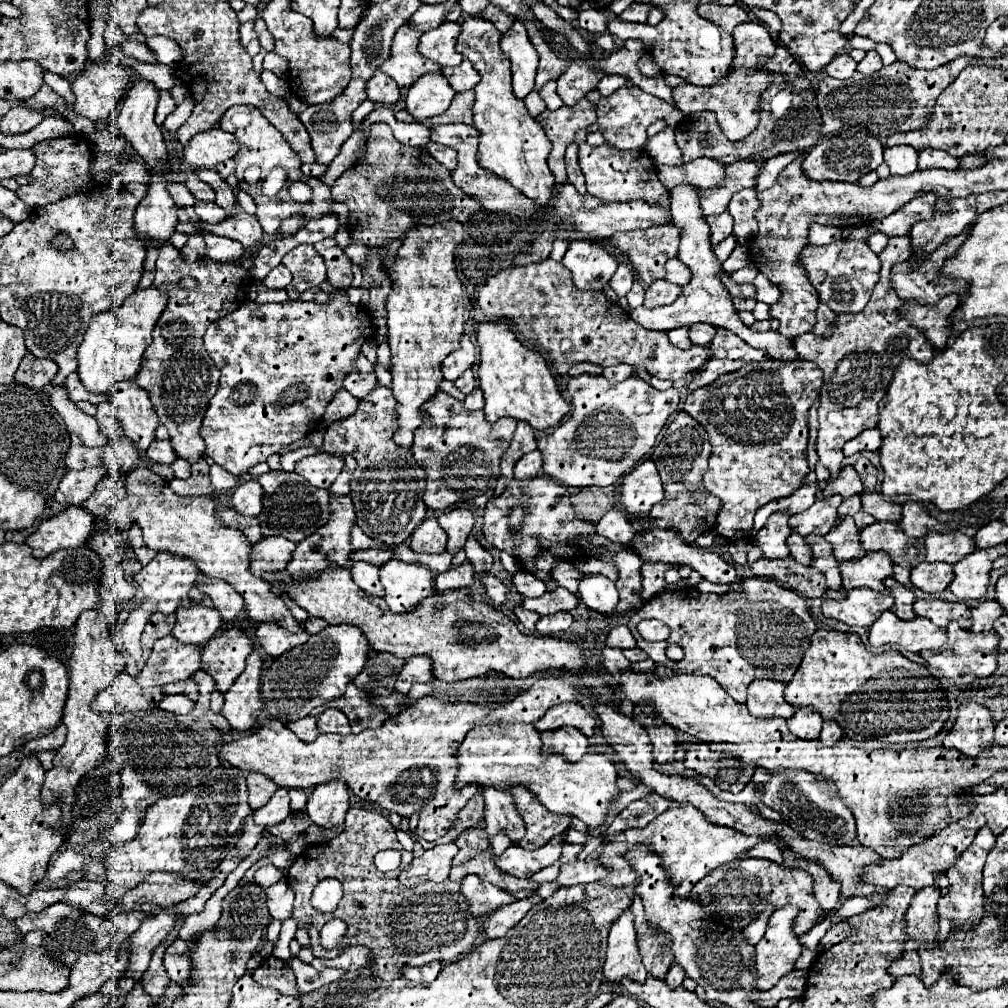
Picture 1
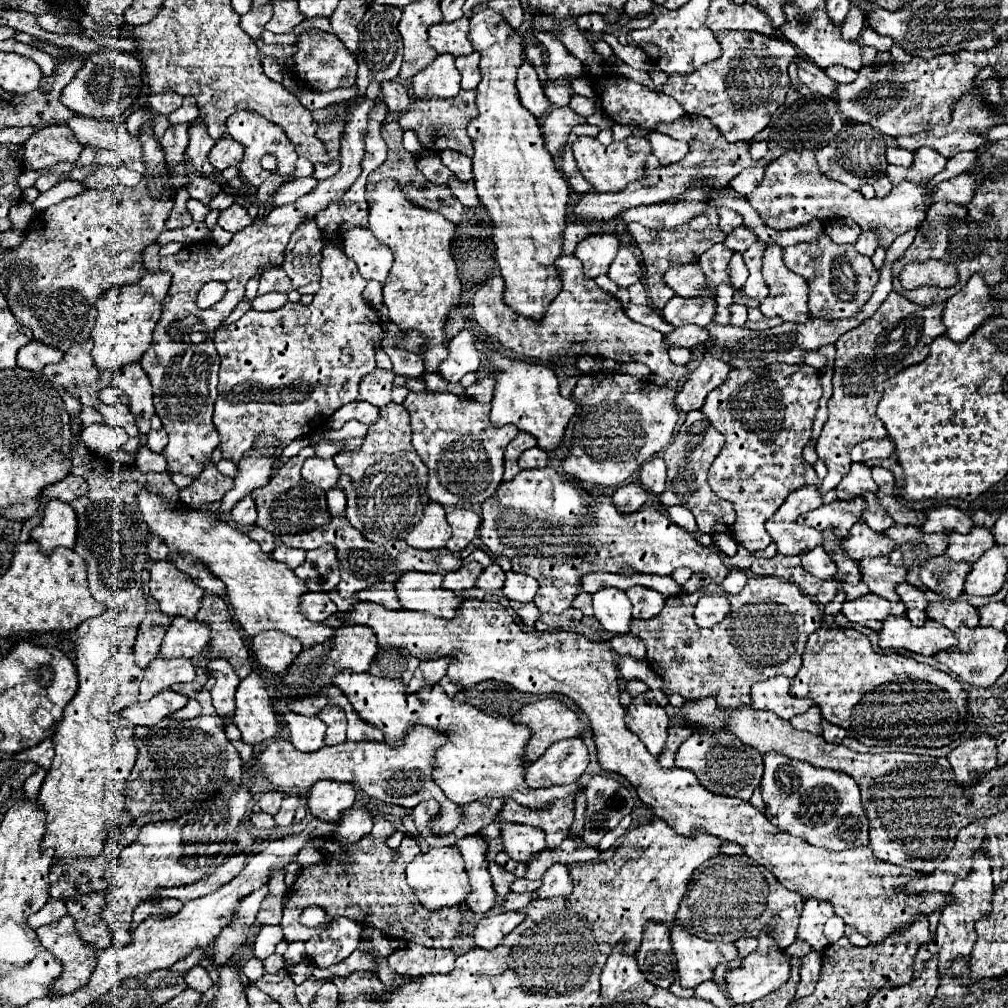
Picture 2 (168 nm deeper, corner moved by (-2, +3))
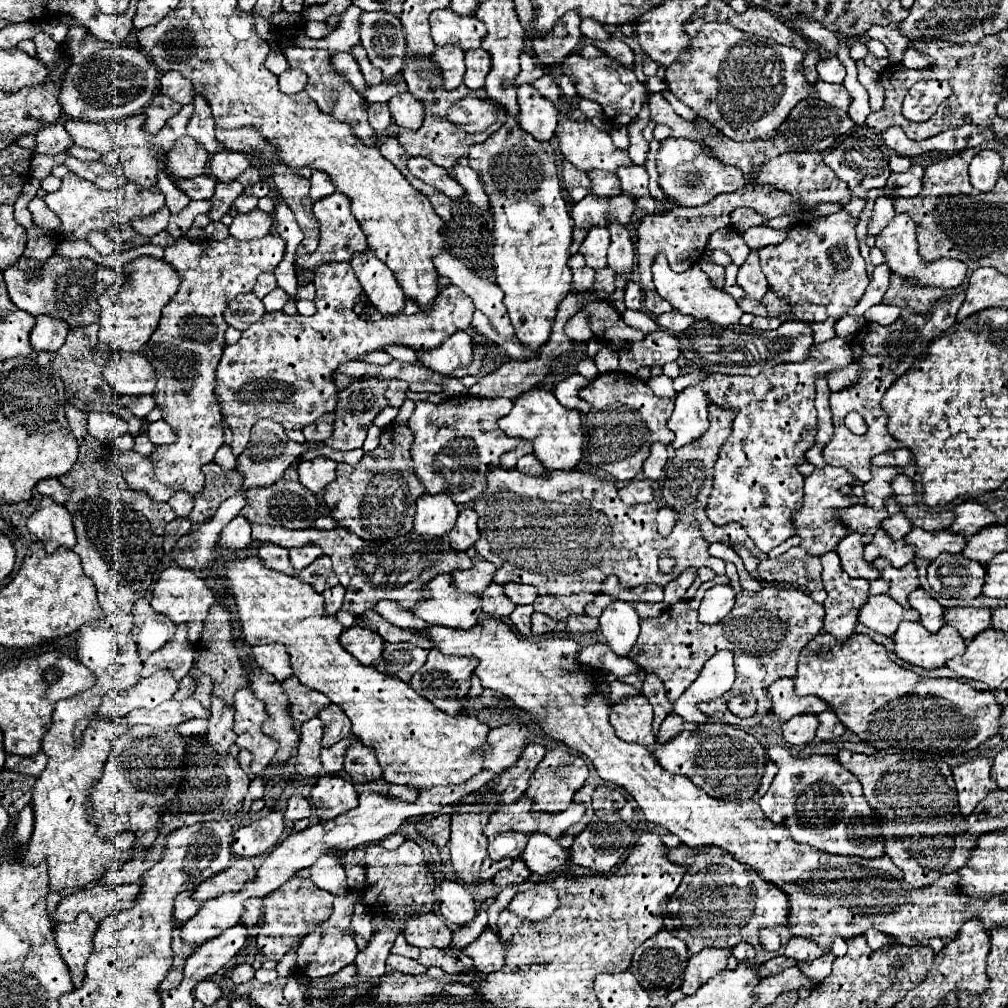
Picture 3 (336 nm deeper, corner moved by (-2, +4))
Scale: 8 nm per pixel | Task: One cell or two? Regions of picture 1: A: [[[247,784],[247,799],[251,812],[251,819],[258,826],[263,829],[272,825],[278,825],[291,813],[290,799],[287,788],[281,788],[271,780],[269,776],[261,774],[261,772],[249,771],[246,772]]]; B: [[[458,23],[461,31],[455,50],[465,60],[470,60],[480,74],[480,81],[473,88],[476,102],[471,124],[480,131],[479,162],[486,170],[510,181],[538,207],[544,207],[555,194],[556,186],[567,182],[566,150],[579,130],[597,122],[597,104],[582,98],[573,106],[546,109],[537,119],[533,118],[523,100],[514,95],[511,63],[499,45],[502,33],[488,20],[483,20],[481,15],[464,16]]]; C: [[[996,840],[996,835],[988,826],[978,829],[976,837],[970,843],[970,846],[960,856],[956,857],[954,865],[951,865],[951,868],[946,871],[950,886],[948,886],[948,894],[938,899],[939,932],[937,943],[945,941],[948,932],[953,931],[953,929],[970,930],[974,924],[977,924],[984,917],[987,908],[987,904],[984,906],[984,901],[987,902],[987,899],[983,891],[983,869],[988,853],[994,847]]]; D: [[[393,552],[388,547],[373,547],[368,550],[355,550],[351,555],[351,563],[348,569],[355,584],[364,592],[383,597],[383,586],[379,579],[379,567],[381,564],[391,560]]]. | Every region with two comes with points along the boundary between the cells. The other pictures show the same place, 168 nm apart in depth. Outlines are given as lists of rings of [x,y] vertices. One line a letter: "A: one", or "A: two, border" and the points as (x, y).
A: two, border (278, 786), (263, 805), (253, 809)
B: two, border (537, 119), (550, 143), (546, 164), (551, 171), (556, 185)
C: one
D: two, border (352, 562), (362, 559), (378, 567)

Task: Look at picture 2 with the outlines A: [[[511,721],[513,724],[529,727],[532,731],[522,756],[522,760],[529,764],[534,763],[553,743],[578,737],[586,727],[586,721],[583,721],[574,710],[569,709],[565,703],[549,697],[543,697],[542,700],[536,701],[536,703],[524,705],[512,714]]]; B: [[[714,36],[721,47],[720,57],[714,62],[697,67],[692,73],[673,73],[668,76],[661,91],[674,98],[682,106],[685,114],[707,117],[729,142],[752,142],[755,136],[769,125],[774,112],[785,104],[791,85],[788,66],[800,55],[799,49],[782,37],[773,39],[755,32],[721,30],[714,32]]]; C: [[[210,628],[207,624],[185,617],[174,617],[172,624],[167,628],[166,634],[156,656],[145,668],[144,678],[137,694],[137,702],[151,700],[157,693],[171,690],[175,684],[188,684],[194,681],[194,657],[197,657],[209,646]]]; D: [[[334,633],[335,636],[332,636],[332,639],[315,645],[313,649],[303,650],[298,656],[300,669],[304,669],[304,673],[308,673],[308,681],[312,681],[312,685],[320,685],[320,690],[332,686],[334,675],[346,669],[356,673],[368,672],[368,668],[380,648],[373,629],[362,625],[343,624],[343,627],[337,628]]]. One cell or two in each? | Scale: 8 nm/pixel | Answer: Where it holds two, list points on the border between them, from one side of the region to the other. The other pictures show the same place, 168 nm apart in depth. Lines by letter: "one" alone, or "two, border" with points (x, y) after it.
A: one
B: one
C: two, border (157, 656), (170, 658), (184, 656), (191, 660)
D: one

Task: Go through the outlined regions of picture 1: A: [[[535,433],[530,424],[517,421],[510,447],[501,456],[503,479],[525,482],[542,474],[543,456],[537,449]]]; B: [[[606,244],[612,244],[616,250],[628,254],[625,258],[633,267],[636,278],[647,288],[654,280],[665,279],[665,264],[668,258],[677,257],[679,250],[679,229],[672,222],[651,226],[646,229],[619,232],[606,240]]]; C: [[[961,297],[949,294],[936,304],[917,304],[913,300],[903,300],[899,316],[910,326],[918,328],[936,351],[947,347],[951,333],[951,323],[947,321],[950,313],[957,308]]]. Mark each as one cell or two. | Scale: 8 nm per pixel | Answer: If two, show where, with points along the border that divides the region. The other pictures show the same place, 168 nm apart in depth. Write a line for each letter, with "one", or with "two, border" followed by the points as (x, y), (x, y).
A: two, border (536, 449), (526, 453), (513, 466), (513, 479)
B: one
C: one

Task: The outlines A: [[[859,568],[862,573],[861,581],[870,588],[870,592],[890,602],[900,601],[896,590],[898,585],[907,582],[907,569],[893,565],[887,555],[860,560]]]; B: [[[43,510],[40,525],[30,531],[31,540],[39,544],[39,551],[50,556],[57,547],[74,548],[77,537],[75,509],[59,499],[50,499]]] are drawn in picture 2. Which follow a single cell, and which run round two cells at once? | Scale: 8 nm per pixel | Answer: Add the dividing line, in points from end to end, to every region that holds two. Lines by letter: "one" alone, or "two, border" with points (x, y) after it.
A: one
B: one

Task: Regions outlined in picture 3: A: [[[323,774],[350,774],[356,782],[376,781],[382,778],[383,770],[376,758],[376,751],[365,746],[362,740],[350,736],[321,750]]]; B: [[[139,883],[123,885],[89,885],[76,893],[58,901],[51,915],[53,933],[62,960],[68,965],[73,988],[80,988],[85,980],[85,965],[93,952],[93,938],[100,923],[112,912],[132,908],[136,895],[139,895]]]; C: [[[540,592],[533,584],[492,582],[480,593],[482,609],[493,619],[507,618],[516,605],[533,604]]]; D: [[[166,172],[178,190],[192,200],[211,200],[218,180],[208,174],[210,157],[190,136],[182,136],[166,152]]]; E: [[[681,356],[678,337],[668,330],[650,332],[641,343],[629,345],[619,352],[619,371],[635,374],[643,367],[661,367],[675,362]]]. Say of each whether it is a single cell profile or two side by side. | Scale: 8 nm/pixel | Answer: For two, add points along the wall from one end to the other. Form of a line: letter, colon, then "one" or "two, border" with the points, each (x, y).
A: two, border (355, 737), (344, 753), (342, 772)
B: two, border (53, 923), (69, 922), (81, 912), (86, 912), (98, 925)
C: two, border (503, 584), (503, 593), (515, 605)
D: two, border (206, 172), (195, 177), (181, 179), (176, 184)
E: one

